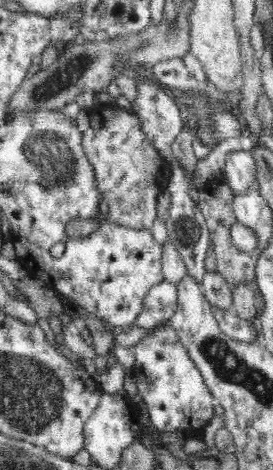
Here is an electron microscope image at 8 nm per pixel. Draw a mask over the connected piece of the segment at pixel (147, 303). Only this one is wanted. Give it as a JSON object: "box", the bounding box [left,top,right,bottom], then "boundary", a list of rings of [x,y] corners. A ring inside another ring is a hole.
{"box":[134,278,177,328],"boundary":[[[164,278],[146,293],[142,312],[134,324],[140,328],[154,328],[174,316],[177,308],[177,286]]]}

